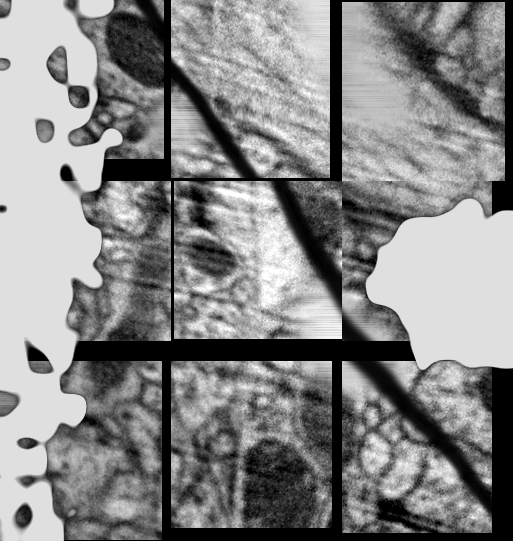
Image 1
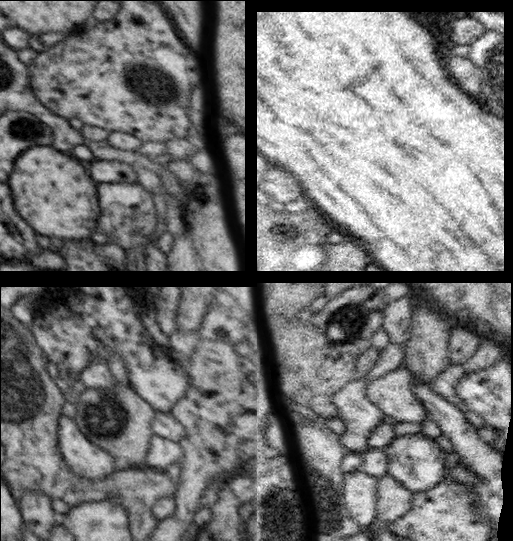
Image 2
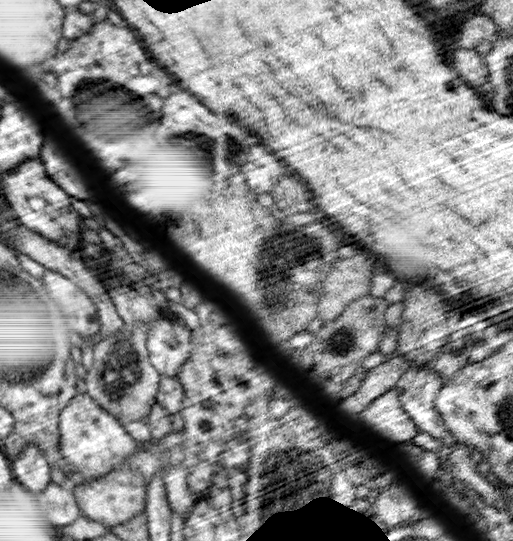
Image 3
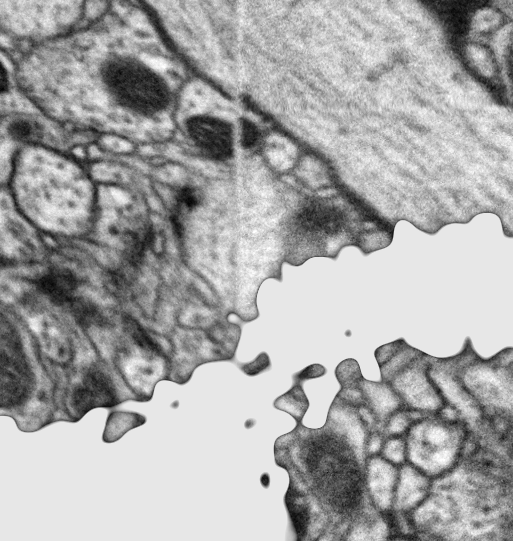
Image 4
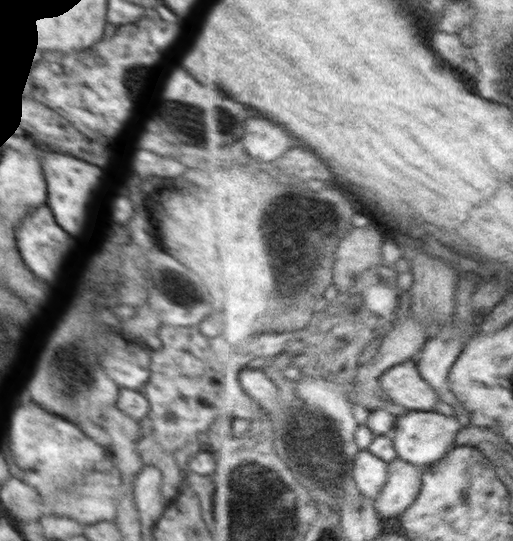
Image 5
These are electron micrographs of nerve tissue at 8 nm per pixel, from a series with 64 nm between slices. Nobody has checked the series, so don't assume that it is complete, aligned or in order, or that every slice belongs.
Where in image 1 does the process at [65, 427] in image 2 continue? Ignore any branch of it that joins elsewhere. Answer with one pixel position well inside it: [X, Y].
[78, 459]

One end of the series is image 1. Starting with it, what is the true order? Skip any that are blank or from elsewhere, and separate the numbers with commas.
1, 5, 3, 4, 2

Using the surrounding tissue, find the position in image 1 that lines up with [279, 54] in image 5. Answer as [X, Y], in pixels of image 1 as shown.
[272, 70]

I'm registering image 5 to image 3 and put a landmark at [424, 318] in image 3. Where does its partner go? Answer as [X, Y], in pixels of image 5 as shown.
[433, 293]

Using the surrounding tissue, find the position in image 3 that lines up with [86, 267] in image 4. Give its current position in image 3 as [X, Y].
[116, 237]

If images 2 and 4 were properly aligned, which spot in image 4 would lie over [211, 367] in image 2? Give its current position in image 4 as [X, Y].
[190, 353]

